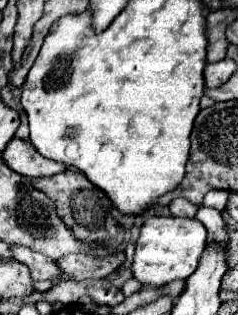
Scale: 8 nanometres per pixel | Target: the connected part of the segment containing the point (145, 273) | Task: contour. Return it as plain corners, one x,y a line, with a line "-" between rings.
152,216
148,218
136,242
132,272
142,284
164,286
172,280
186,280
200,262
200,256
206,248
206,228
196,218
174,218
174,216

